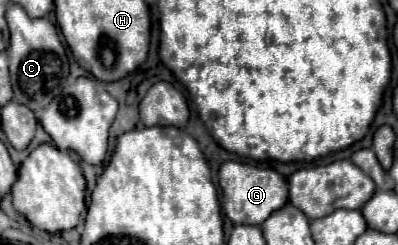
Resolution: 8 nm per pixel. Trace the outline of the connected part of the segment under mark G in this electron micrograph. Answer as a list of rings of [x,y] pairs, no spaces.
[[[226,161],[220,165],[222,207],[234,225],[260,225],[274,209],[280,209],[288,201],[286,179],[274,169],[262,169],[240,161]]]

